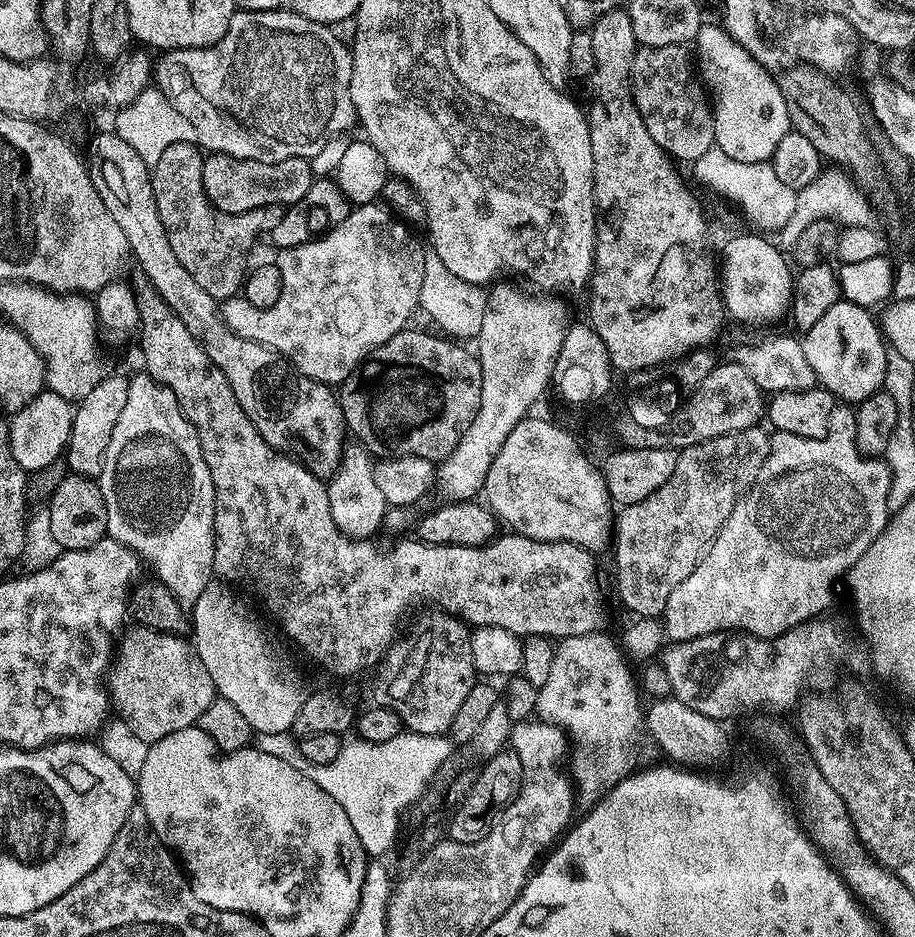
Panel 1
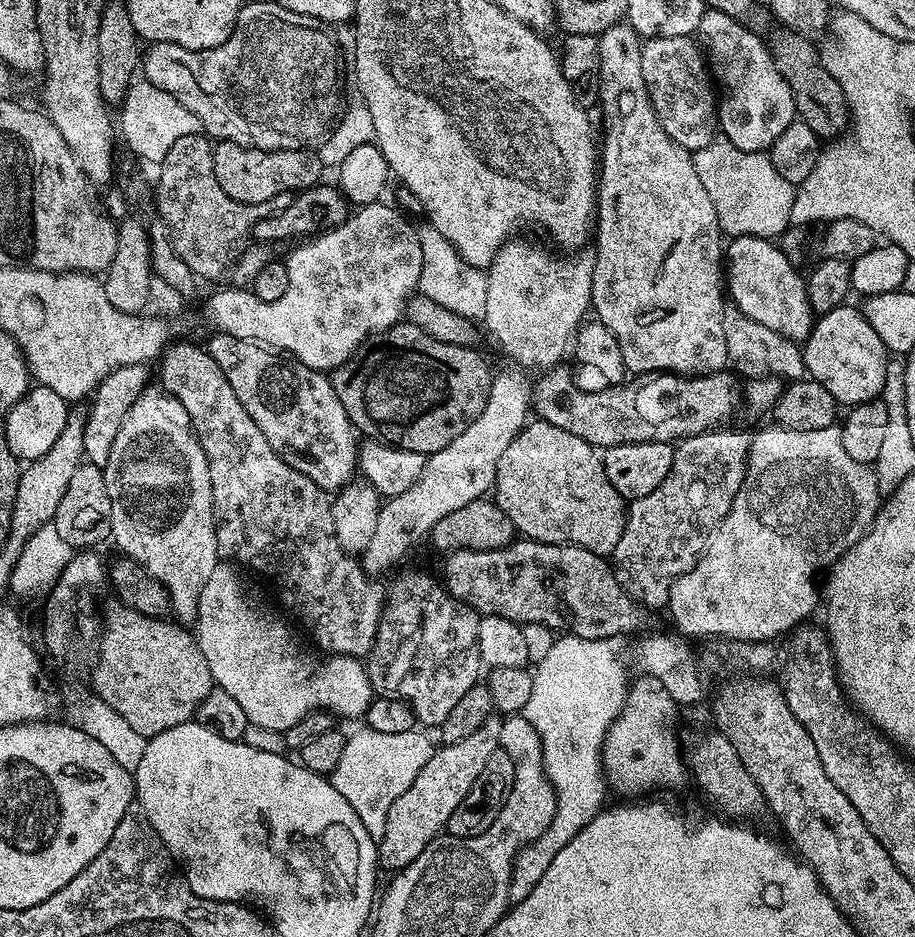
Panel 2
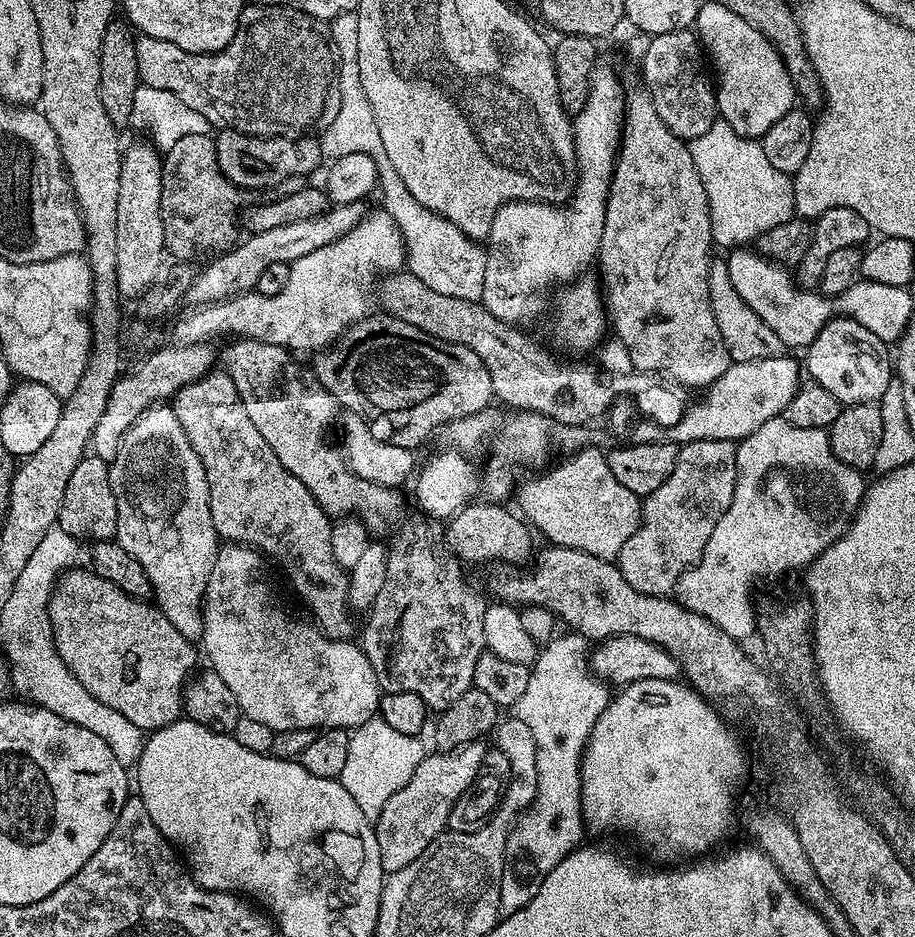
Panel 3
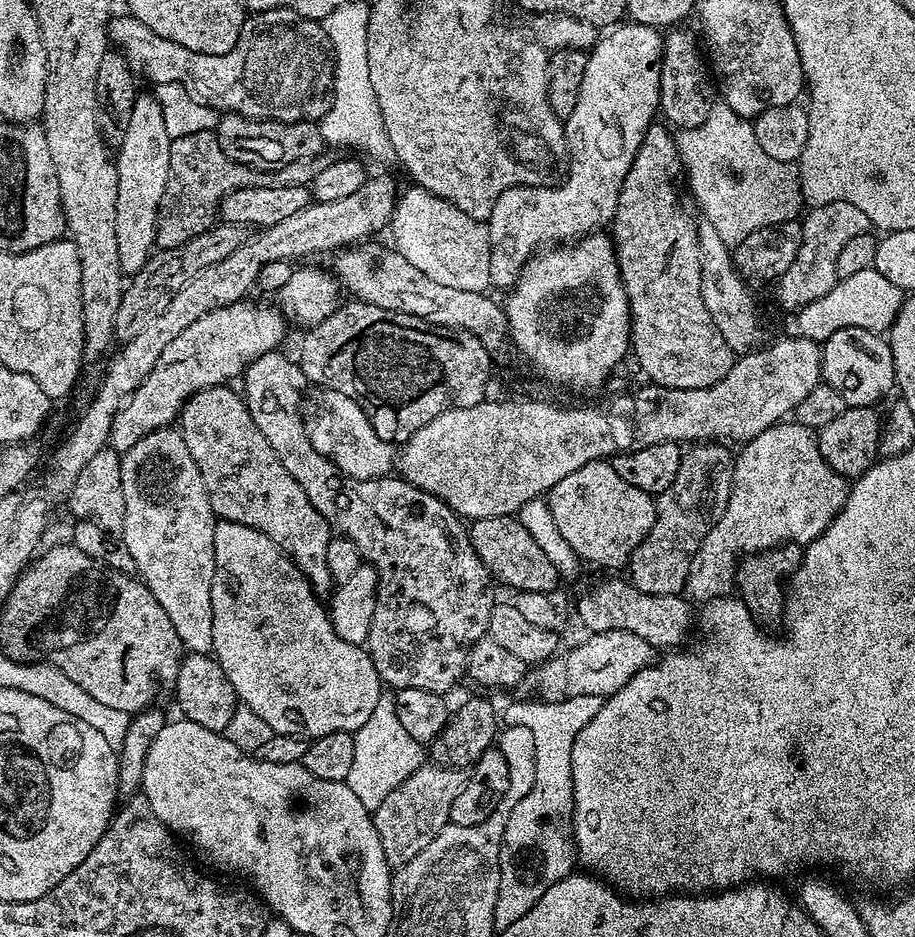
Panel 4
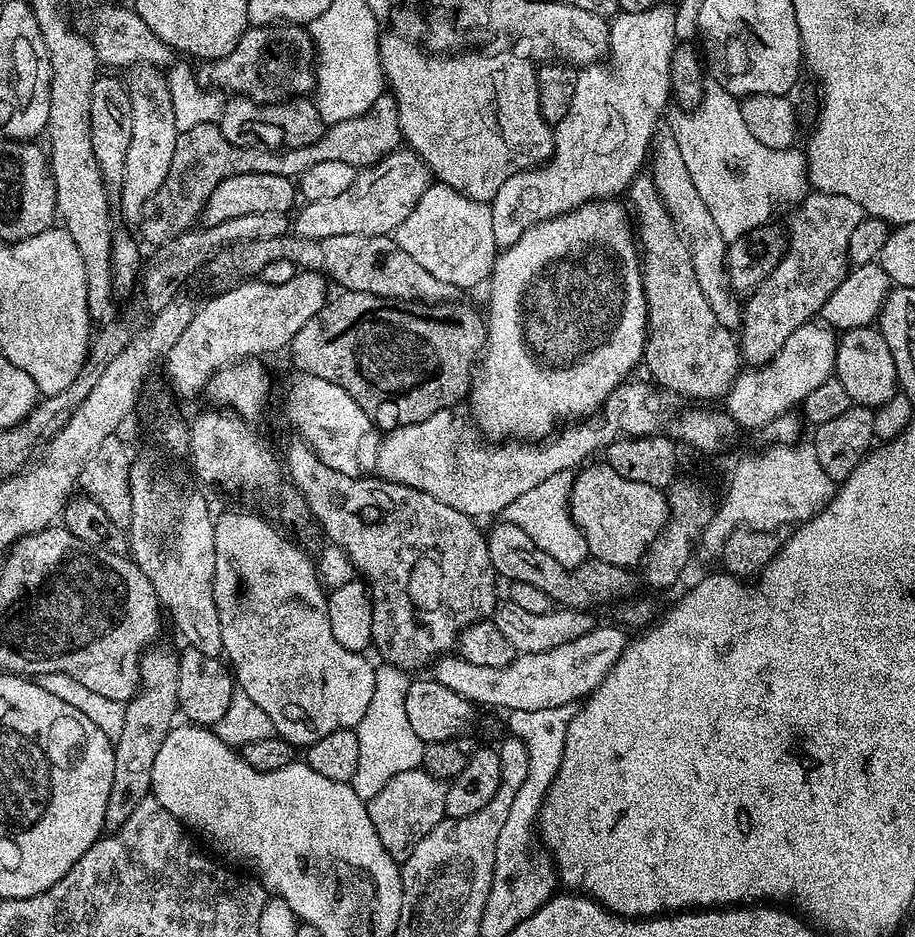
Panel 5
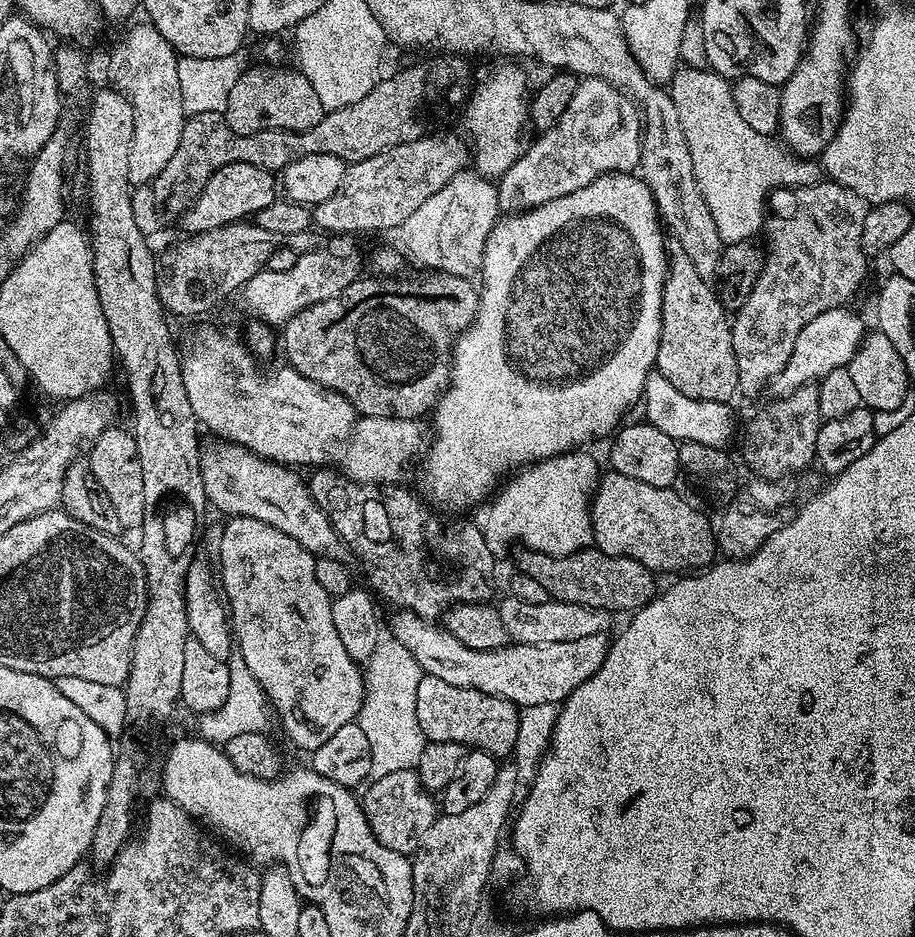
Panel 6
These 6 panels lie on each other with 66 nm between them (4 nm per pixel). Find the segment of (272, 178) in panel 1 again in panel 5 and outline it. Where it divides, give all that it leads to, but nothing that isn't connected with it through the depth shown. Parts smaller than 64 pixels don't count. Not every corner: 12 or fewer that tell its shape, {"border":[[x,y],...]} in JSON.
{"border":[[233,95],[218,127],[237,148],[310,146],[326,127],[315,103]]}

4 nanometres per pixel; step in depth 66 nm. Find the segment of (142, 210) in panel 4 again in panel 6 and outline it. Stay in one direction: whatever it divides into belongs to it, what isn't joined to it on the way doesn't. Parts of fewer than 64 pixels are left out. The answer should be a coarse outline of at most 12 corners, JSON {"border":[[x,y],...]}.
{"border":[[154,25],[108,56],[134,110],[130,182],[174,158],[186,119],[178,53]]}

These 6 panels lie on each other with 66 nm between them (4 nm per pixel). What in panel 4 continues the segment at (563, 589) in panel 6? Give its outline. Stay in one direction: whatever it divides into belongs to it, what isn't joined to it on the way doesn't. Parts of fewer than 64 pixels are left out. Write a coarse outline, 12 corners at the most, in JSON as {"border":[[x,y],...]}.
{"border":[[515,515],[468,537],[503,587],[552,594],[562,579]]}

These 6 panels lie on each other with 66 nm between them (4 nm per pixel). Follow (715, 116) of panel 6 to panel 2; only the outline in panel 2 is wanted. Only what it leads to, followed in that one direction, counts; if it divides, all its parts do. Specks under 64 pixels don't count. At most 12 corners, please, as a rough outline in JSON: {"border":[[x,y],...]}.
{"border":[[694,153],[725,237],[779,238],[796,188],[771,155]]}

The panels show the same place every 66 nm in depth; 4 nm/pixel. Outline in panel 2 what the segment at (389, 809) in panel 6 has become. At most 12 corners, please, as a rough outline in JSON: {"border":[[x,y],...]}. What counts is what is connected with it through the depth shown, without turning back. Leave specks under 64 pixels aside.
{"border":[[493,714],[433,751],[390,806],[378,864],[395,874],[447,829],[487,759]]}

